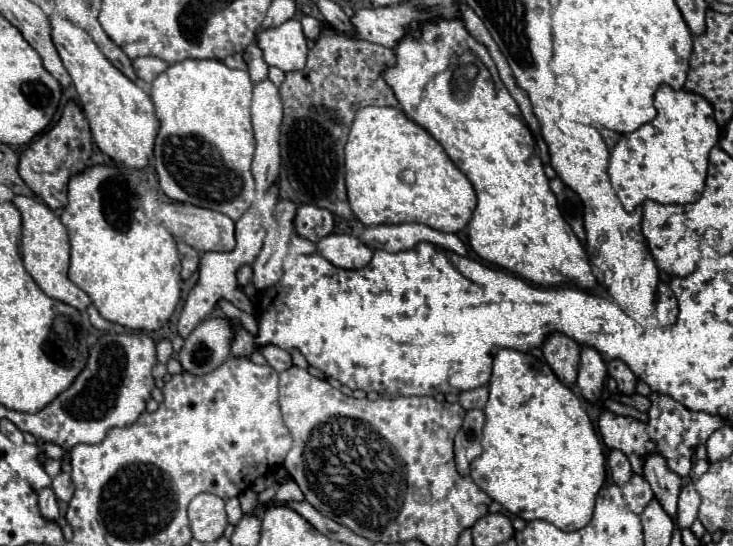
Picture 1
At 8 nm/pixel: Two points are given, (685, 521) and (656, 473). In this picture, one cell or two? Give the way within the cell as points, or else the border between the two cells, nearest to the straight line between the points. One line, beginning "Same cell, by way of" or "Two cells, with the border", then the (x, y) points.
Two cells, with the border (674, 521), (677, 519), (677, 506), (679, 496), (682, 490), (682, 485), (684, 482)

